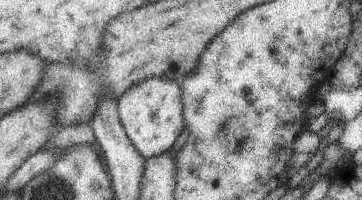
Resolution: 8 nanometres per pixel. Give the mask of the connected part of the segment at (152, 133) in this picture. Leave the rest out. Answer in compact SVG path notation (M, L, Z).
M164 77L137 82L117 98L117 113L128 140L143 159L162 154L170 149L184 128L180 85Z

